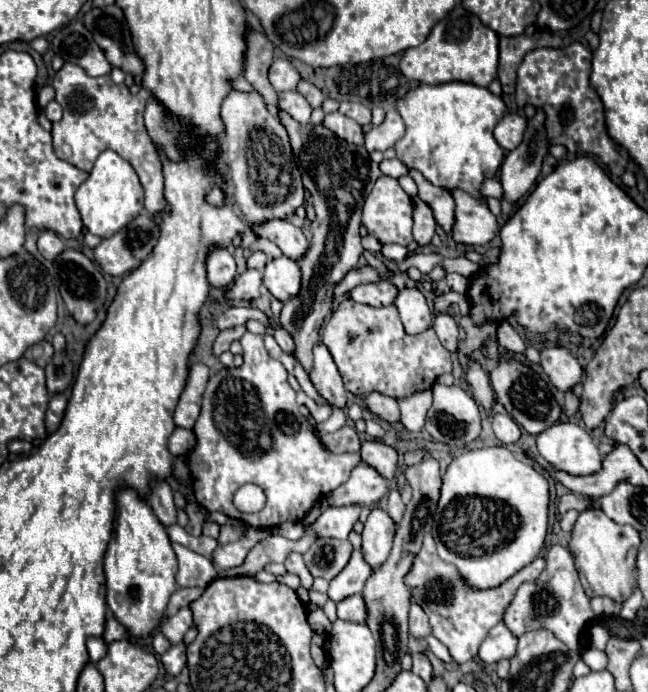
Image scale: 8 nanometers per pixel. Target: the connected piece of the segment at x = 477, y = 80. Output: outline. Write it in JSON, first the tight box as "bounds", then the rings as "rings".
{"bounds":[401,6,499,86],"rings":[[[457,6],[441,22],[433,26],[429,38],[423,44],[405,50],[401,58],[401,72],[405,78],[415,80],[419,84],[445,84],[459,80],[459,82],[473,82],[477,86],[489,86],[497,78],[497,56],[499,56],[497,44],[499,36],[491,32],[491,28],[483,26],[481,20],[477,16],[471,16],[471,12],[467,12],[463,6]]]}

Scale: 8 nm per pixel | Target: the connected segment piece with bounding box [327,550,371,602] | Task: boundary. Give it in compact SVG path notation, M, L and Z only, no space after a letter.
M355 550L343 572L331 580L327 594L333 602L341 602L353 594L361 594L369 576L371 576L371 568L367 568L361 550Z

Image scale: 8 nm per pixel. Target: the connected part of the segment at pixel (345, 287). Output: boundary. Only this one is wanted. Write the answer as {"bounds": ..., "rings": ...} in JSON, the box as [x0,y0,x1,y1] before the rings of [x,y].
{"bounds":[333,266,383,298],"rings":[[[363,266],[363,268],[353,268],[345,274],[345,278],[335,286],[333,290],[333,296],[339,298],[339,296],[345,296],[349,294],[355,286],[359,284],[371,284],[371,282],[379,282],[383,280],[383,276],[373,268],[373,266]]]}

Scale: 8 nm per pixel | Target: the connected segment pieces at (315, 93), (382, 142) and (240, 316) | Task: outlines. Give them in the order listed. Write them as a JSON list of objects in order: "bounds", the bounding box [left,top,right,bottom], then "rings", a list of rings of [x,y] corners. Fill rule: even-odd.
[{"bounds":[297,80,325,108],"rings":[[[305,80],[299,82],[297,92],[303,94],[303,96],[307,98],[307,102],[309,102],[313,108],[321,108],[321,104],[323,104],[323,100],[325,100],[323,94],[321,94],[321,90],[319,90],[317,86],[313,86],[311,82],[305,82]]]},{"bounds":[365,108,403,152],"rings":[[[393,108],[393,110],[389,110],[389,114],[381,126],[375,126],[365,134],[365,148],[369,152],[373,152],[373,150],[385,152],[387,148],[395,146],[399,136],[403,136],[403,120],[401,120],[399,112]]]},{"bounds":[217,306,273,330],"rings":[[[233,306],[229,310],[225,310],[221,314],[221,318],[217,320],[217,326],[219,330],[225,330],[225,328],[231,328],[231,326],[239,326],[239,324],[245,324],[247,320],[259,320],[265,328],[273,328],[267,314],[261,312],[259,308],[251,308],[251,306]]]}]

